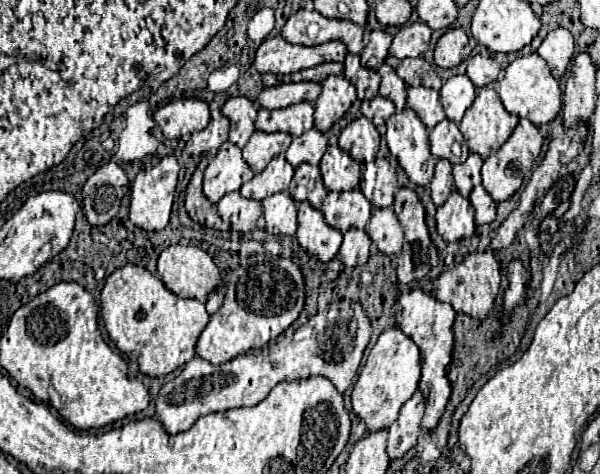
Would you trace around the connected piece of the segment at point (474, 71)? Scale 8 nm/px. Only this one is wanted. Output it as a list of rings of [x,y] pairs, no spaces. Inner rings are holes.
[[[476,54],[476,56],[468,58],[466,74],[476,88],[482,88],[482,86],[490,86],[496,82],[496,78],[500,74],[500,66],[496,64],[496,60],[492,56]]]

